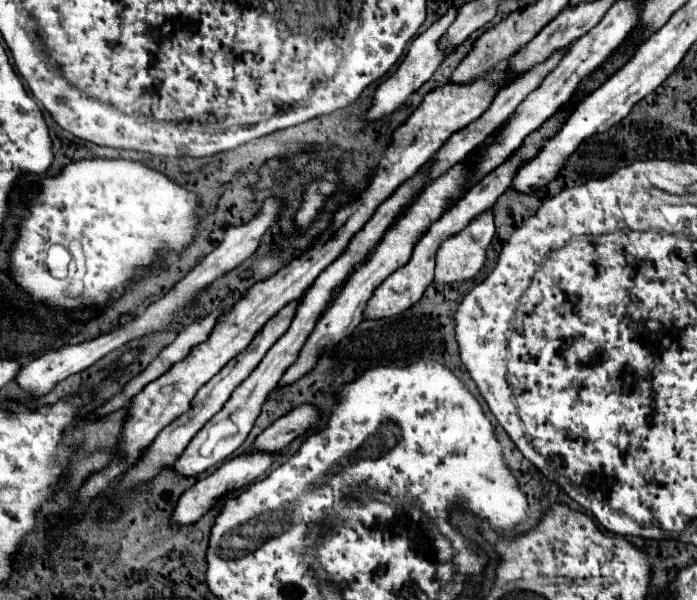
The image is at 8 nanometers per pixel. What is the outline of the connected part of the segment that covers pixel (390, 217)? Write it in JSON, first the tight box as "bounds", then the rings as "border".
{"bounds":[172,163,430,477],"border":[[[430,163],[424,165],[424,167],[416,173],[416,177],[408,179],[406,183],[402,183],[402,187],[398,187],[398,191],[394,191],[394,195],[388,197],[388,201],[384,201],[384,203],[378,207],[378,211],[376,211],[376,213],[372,215],[372,219],[364,225],[364,229],[358,231],[356,237],[352,237],[348,249],[316,277],[316,281],[314,281],[314,283],[310,285],[310,289],[308,289],[304,301],[298,305],[298,311],[296,311],[296,317],[294,317],[290,329],[288,329],[288,331],[270,347],[270,351],[268,351],[266,357],[260,361],[260,365],[250,373],[250,377],[244,379],[244,381],[234,389],[234,393],[232,393],[230,399],[224,403],[224,407],[222,407],[222,409],[220,409],[220,411],[218,411],[218,413],[216,413],[216,415],[214,415],[214,417],[196,433],[196,435],[194,435],[194,439],[188,443],[188,447],[182,451],[182,455],[174,461],[172,467],[178,471],[178,475],[184,475],[184,477],[198,477],[200,473],[206,473],[208,469],[214,469],[214,467],[222,465],[232,453],[238,451],[238,447],[240,447],[240,445],[244,443],[244,439],[248,437],[248,433],[250,433],[250,429],[252,429],[256,417],[260,415],[262,403],[266,401],[268,393],[270,393],[272,389],[276,389],[276,385],[278,385],[282,373],[296,361],[296,355],[298,355],[298,351],[302,349],[302,345],[304,345],[304,341],[308,339],[308,335],[312,333],[312,329],[314,329],[314,325],[316,325],[320,313],[328,307],[328,299],[330,299],[330,295],[332,295],[332,289],[338,287],[338,285],[342,285],[342,283],[348,279],[352,267],[358,265],[360,261],[364,261],[364,257],[378,245],[380,237],[386,233],[386,229],[390,227],[390,223],[398,217],[400,209],[402,209],[404,205],[408,205],[408,199],[410,199],[412,195],[416,195],[416,193],[422,189],[428,167],[430,167]]]}

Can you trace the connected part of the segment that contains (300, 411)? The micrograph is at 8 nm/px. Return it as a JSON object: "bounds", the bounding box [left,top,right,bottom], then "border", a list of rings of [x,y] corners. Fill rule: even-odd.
{"bounds":[250,405,320,453],"border":[[[300,405],[290,413],[286,413],[284,417],[280,417],[278,421],[274,421],[268,429],[264,429],[252,443],[250,451],[260,451],[260,453],[282,451],[290,441],[306,433],[318,421],[320,413],[312,405]]]}

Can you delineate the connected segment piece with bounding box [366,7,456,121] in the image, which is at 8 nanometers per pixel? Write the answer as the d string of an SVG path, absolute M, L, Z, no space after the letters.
M452 7L452 9L450 9L442 19L438 19L428 31L424 31L422 35L418 35L418 37L414 39L414 43L410 45L408 55L406 55L404 61L398 65L396 73L392 73L388 79L384 79L384 81L378 85L378 89L374 91L372 105L370 105L368 111L366 111L366 121L382 121L384 115L392 115L396 109L400 109L400 105L402 105L416 89L420 89L420 87L432 77L432 73L436 71L436 67L444 61L444 55L442 55L440 49L438 49L438 41L440 41L440 37L446 33L446 29L448 29L450 23L454 21L454 17L456 17L456 9Z

